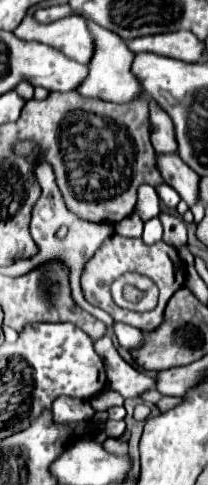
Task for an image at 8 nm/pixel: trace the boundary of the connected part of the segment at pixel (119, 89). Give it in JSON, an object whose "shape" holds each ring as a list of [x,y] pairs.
{"shape":[[[86,18],[86,23],[92,35],[94,36],[95,49],[94,56],[88,64],[88,76],[86,82],[78,88],[79,93],[86,98],[100,98],[116,104],[128,104],[136,98],[142,96],[142,84],[138,84],[138,78],[132,72],[132,62],[134,54],[126,48],[124,40],[116,36],[114,32],[100,28],[96,23]]]}

